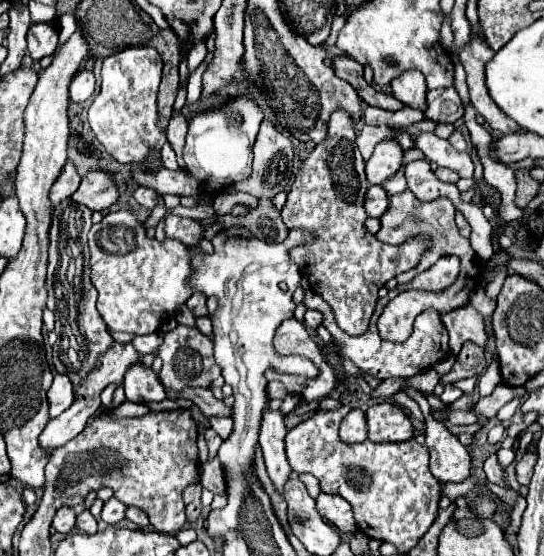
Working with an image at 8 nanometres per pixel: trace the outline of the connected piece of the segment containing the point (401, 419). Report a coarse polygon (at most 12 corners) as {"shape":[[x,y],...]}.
{"shape":[[397,404],[367,410],[369,440],[413,438],[411,418]]}

